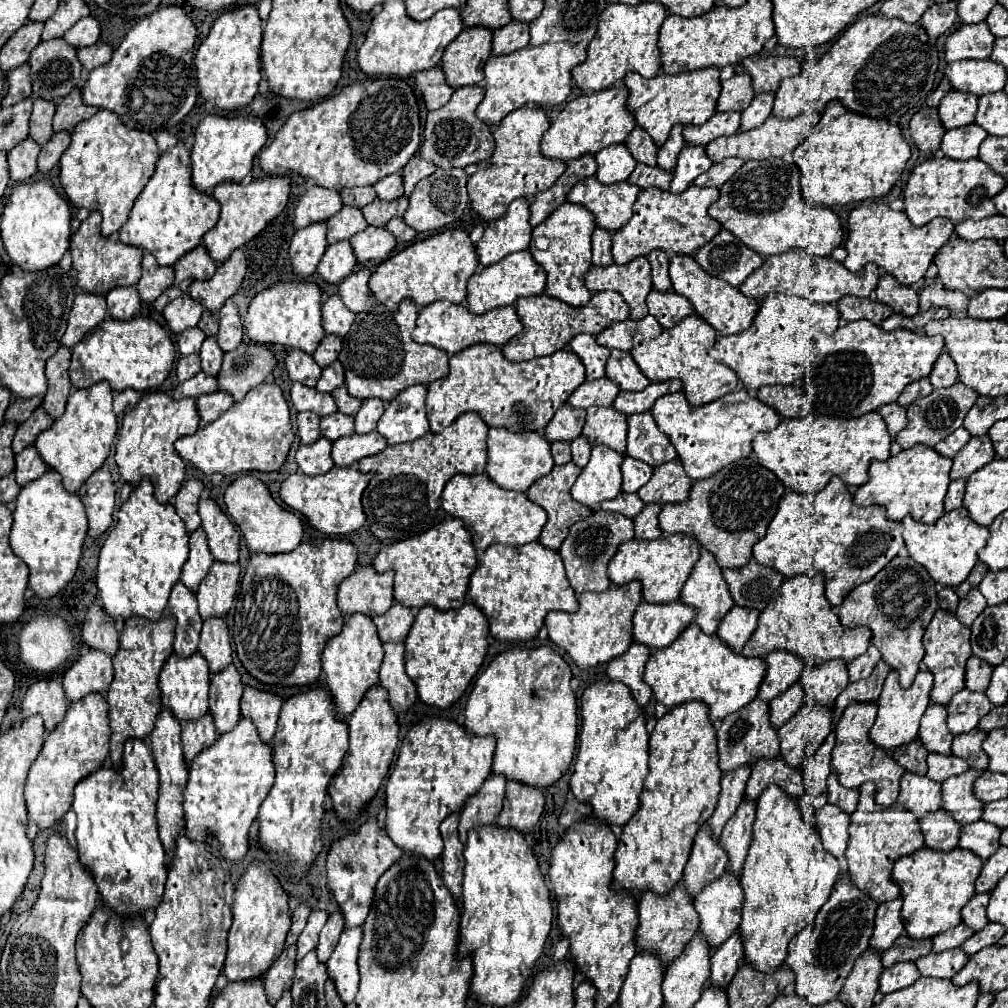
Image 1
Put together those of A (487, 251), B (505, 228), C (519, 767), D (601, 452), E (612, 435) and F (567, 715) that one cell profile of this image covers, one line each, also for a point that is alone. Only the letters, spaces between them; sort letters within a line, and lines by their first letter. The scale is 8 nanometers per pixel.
A B
C F
D
E

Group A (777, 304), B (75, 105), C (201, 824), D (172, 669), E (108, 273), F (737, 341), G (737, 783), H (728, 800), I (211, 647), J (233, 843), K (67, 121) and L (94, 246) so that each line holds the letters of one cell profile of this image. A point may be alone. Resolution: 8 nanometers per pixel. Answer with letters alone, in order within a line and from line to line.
A F
B K
C J
D
E L
G H
I

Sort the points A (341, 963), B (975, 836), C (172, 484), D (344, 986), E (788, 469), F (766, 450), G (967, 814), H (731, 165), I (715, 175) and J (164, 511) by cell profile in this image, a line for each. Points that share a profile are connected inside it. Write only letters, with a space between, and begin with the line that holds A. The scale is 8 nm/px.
A D
B
C
E F
G
H I
J

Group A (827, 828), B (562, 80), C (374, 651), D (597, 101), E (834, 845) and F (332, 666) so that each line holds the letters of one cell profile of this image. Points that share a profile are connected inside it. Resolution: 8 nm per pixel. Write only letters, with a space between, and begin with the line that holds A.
A E
B
C F
D

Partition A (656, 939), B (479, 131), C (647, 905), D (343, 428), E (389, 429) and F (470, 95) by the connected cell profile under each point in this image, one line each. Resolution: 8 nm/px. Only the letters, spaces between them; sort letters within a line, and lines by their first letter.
A C
B F
D
E

